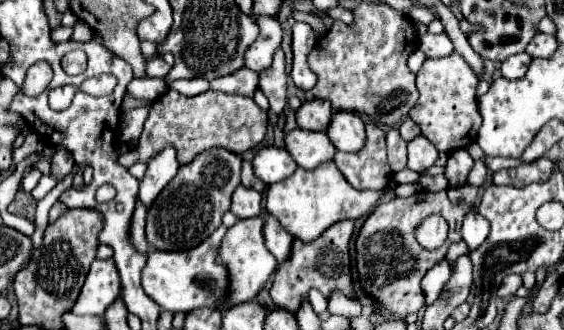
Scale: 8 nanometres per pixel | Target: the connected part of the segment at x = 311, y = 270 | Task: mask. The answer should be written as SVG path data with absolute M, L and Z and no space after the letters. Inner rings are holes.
M341 220L333 224L333 228L327 228L321 238L305 244L301 240L293 242L291 258L283 264L279 264L273 286L271 286L271 298L277 306L297 312L301 308L301 302L307 298L307 292L311 288L317 288L325 298L331 296L331 292L339 290L345 296L357 300L355 288L353 288L353 274L351 274L351 252L349 252L349 242L355 230L355 220ZM317 254L317 262L315 262Z

